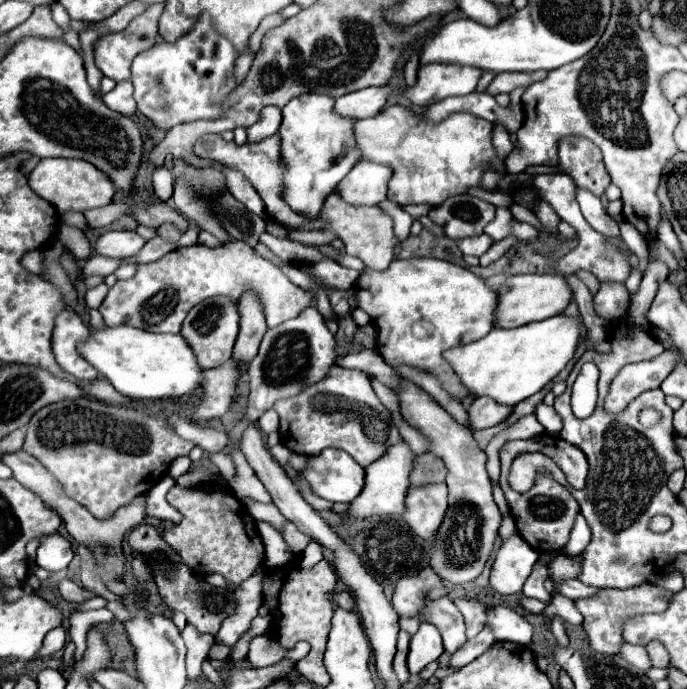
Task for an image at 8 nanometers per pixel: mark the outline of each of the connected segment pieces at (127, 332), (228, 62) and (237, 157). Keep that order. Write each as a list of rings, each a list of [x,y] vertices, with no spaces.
[[[104,326],[102,330],[98,328],[90,328],[90,334],[86,340],[82,340],[78,344],[78,354],[84,356],[86,362],[90,362],[100,376],[108,378],[112,382],[112,386],[128,396],[128,398],[146,398],[146,400],[158,400],[158,398],[174,398],[174,396],[182,396],[192,392],[196,386],[200,386],[202,382],[202,370],[198,368],[194,354],[190,352],[188,344],[184,342],[184,338],[180,334],[152,334],[152,332],[144,332],[132,326]]]
[[[202,12],[192,30],[176,42],[156,42],[134,58],[132,82],[138,112],[162,130],[184,122],[222,118],[224,102],[236,88],[236,54],[234,44],[226,36],[220,36],[208,12]]]
[[[206,134],[202,136],[196,144],[194,144],[194,154],[200,158],[210,158],[216,162],[222,162],[230,168],[240,170],[246,180],[256,188],[256,192],[260,194],[260,198],[266,204],[266,214],[282,224],[282,226],[300,226],[308,220],[304,220],[304,216],[296,216],[296,212],[292,212],[288,206],[284,206],[284,202],[280,200],[280,176],[282,176],[282,168],[280,168],[280,154],[278,154],[278,142],[276,136],[270,136],[268,140],[262,140],[260,144],[244,144],[244,146],[236,146],[234,142],[224,142],[220,134]]]

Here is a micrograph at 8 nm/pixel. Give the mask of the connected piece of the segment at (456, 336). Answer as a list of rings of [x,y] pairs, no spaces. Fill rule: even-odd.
[[[438,258],[392,260],[390,268],[382,272],[364,268],[354,286],[356,290],[352,296],[358,308],[372,316],[372,322],[378,328],[376,348],[386,364],[410,364],[428,370],[440,378],[444,390],[452,398],[468,396],[468,390],[452,376],[442,352],[458,344],[474,342],[492,330],[492,310],[496,308],[496,292],[492,288],[468,268]],[[418,322],[420,334],[414,332],[414,324]]]

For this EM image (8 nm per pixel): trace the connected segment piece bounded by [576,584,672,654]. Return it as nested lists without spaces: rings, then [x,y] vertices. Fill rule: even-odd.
[[[642,584],[636,588],[628,588],[628,590],[602,590],[600,594],[588,598],[588,600],[576,600],[578,610],[584,616],[584,630],[588,636],[590,646],[596,652],[604,652],[604,654],[618,654],[620,646],[622,646],[622,628],[620,622],[628,616],[634,614],[646,614],[646,612],[664,612],[664,608],[668,606],[670,600],[670,592],[660,592],[660,588],[652,588],[650,584]]]

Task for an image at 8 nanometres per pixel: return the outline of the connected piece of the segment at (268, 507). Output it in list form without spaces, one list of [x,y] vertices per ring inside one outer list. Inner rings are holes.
[[[250,500],[248,510],[250,510],[250,514],[252,514],[256,520],[268,522],[268,524],[270,524],[272,528],[276,528],[280,534],[284,532],[286,524],[288,524],[288,520],[280,514],[280,510],[278,510],[274,504],[262,504],[262,502]]]

